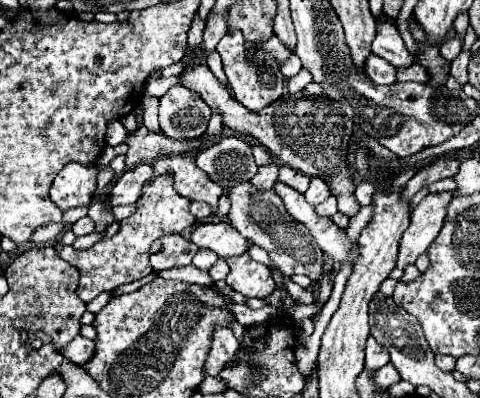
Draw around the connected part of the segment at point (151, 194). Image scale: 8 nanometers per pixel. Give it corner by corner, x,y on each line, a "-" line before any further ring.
162,174
152,184
144,186
144,194
136,204
140,206
138,212
122,220
118,234
114,234
112,238
102,238
88,250
74,250
72,246
60,250
60,256
80,272
80,286
76,294
82,302
90,302
102,292
114,292
114,288
122,284
148,276
152,272
152,266
148,262
152,244
164,234
180,234
184,228
194,224
194,216
188,210
190,202
188,198
180,198
176,190
172,190
170,174

